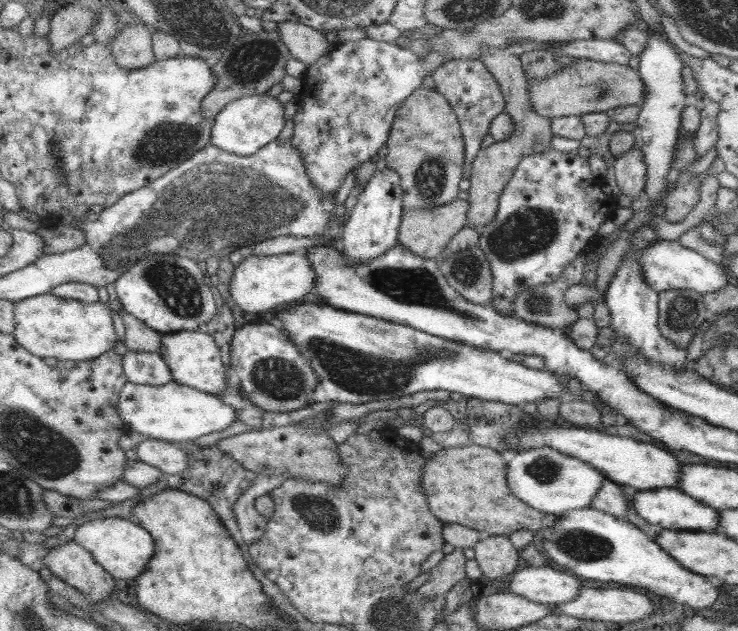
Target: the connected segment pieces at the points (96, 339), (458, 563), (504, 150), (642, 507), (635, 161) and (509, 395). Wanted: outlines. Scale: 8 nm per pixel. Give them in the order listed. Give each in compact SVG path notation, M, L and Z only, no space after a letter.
M48 292L16 301L13 334L16 342L28 352L55 364L95 359L112 349L117 341L110 314L110 309L100 301L88 304Z
M455 547L451 554L446 554L434 570L428 572L426 583L420 586L416 593L421 594L423 599L445 595L454 584L468 578L465 571L466 561L463 548Z
M483 44L483 52L478 58L483 62L490 74L497 80L502 91L505 108L504 112L510 116L514 124L514 132L510 138L504 141L496 141L488 148L481 148L472 164L470 176L470 189L466 193L470 195L468 202L468 222L470 228L480 229L496 217L498 211L498 200L502 195L502 190L512 179L518 164L528 155L534 155L540 150L547 150L553 138L551 119L540 116L529 101L527 91L527 78L523 71L519 55L512 54L509 47L491 46L487 48Z
M656 488L637 490L634 506L637 513L654 526L668 530L717 532L719 528L719 511L703 502L697 501L679 488Z
M634 147L617 157L614 162L614 172L616 173L616 183L622 195L626 197L638 197L645 187L646 163L644 163L644 153L640 147Z
M324 302L302 303L278 311L275 323L287 333L287 337L297 346L298 352L309 361L309 365L320 378L320 386L325 390L328 401L364 404L370 400L395 399L422 390L448 390L468 398L523 406L528 402L537 403L543 398L561 398L569 392L568 387L558 381L558 375L546 368L528 368L492 349L482 350L395 322L335 309Z

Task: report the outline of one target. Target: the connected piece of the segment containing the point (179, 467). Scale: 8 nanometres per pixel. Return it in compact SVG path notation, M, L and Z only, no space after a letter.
M145 439L134 448L138 461L145 462L163 474L180 474L187 469L188 457L180 446L156 439Z

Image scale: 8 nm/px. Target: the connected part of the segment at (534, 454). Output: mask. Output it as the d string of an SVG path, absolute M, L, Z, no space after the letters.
M550 447L521 450L507 454L506 478L510 490L540 512L560 517L577 508L588 508L603 487L604 474L579 458Z

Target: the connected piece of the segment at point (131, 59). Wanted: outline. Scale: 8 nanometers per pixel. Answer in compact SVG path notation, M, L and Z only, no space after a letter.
M133 19L114 37L110 49L116 64L128 70L141 69L155 61L151 41L152 29Z

